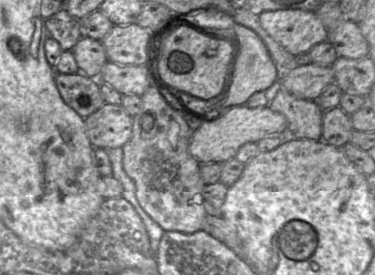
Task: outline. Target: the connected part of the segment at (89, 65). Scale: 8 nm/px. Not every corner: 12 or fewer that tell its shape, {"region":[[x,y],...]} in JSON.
{"region":[[81,37],[72,49],[79,72],[98,78],[108,61],[101,41]]}

